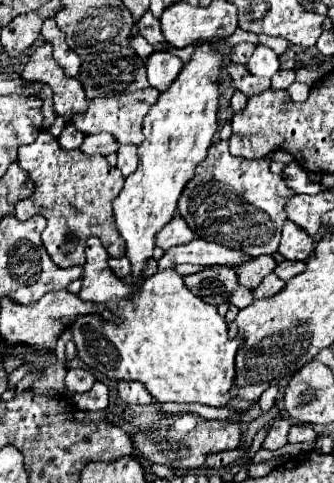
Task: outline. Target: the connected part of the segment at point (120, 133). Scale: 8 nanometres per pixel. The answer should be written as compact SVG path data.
M145 87L141 91L135 91L131 95L121 95L121 97L109 97L109 99L91 99L89 107L85 113L73 115L73 125L75 129L79 129L85 135L93 135L93 133L111 133L121 145L133 143L139 145L143 141L143 117L147 115L147 111L151 109L151 105L157 101L159 91L155 91L155 87Z

